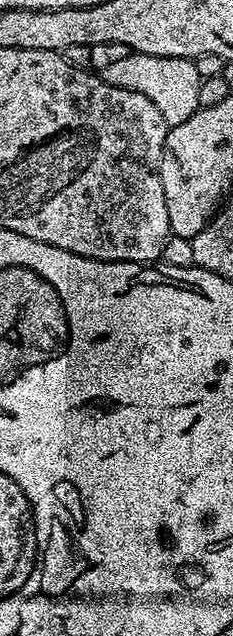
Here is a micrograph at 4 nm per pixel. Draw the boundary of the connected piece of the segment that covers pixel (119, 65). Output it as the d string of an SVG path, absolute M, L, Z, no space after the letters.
M121 53L118 59L113 59L105 68L100 68L99 74L103 81L107 81L107 85L143 93L143 97L147 97L147 101L152 101L155 109L163 113L163 121L170 128L187 121L199 108L199 85L202 80L199 69L195 69L191 59Z

